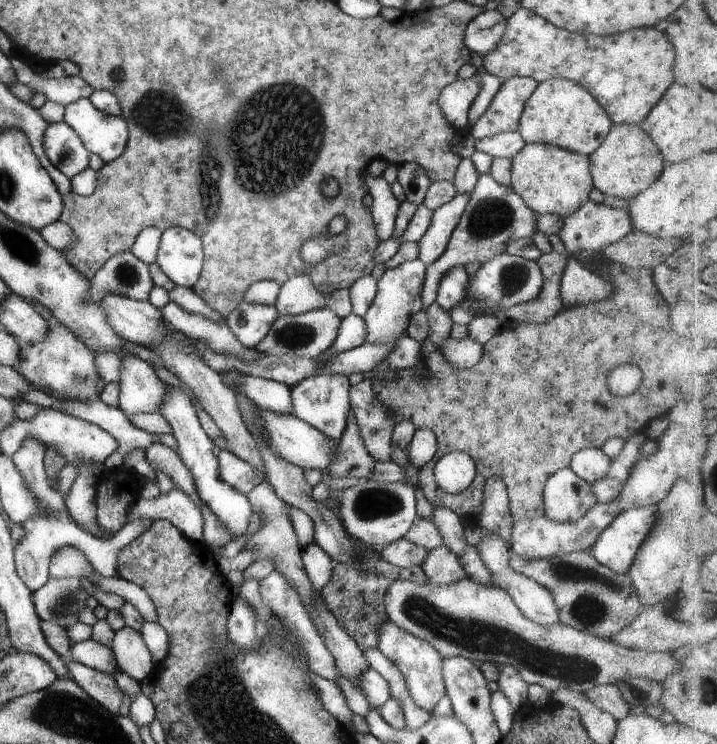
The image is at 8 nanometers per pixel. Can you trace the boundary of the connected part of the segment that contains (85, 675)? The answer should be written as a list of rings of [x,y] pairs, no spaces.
[[[64,659],[70,678],[75,681],[98,705],[117,716],[128,716],[130,698],[123,694],[112,674],[97,672],[75,660]]]

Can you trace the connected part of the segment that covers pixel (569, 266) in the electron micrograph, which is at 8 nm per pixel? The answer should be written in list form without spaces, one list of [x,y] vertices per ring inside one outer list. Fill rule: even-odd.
[[[569,256],[559,280],[559,300],[563,308],[604,300],[613,292],[613,284],[606,278],[587,271],[574,257]]]

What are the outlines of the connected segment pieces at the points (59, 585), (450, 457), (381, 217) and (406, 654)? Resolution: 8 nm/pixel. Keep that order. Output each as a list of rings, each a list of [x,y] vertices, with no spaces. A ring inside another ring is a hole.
[[[77,576],[48,578],[41,588],[31,593],[31,598],[35,612],[42,621],[49,620],[64,629],[77,622],[75,614],[85,608],[85,600],[90,600]]]
[[[449,452],[435,463],[433,481],[441,492],[463,492],[471,480],[473,460],[463,452]]]
[[[367,176],[363,178],[363,182],[365,182],[365,188],[372,198],[370,215],[372,216],[377,242],[383,242],[383,240],[391,237],[393,221],[400,203],[393,196],[390,184],[387,184],[382,177]]]
[[[385,620],[379,626],[376,648],[389,662],[393,662],[395,668],[401,672],[401,676],[403,676],[407,686],[407,692],[409,692],[409,696],[415,706],[432,714],[433,706],[446,694],[441,674],[443,658],[439,652],[431,644],[411,636],[409,632],[401,630],[401,628],[397,628],[389,620]]]

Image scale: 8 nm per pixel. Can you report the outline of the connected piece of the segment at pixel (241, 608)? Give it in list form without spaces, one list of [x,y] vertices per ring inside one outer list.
[[[234,595],[227,616],[227,638],[239,650],[249,650],[255,640],[255,610],[239,596]]]

